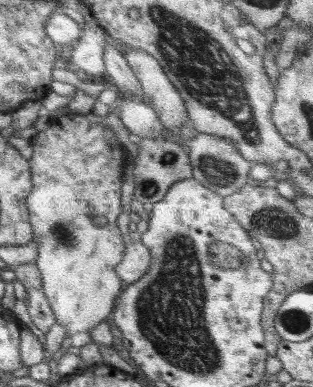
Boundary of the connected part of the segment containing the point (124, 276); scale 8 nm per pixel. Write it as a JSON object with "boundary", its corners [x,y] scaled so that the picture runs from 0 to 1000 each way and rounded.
{"boundary":[[[454,625],[399,630],[390,674],[367,690],[396,744],[441,726],[473,700],[479,672],[476,643]]]}

